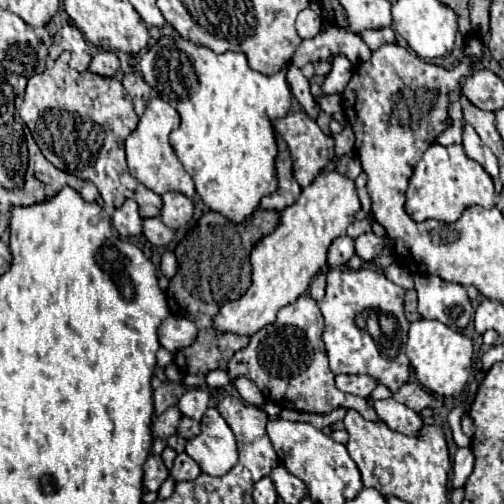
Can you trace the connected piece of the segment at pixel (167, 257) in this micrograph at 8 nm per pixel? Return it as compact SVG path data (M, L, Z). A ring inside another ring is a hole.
M165 252L163 258L161 258L161 274L163 274L165 278L173 278L173 276L175 276L175 270L177 270L175 254L173 254L173 252Z

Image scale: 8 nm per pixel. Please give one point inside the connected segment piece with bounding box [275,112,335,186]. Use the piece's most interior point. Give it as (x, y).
(310, 149)

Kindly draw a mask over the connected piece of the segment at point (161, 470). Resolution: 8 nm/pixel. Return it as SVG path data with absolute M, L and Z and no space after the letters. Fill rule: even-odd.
M149 454L149 458L147 458L143 470L145 470L145 476L143 476L145 490L155 490L155 492L157 492L159 486L161 486L161 484L165 482L165 478L169 476L167 466L163 464L161 456L157 456L157 454Z

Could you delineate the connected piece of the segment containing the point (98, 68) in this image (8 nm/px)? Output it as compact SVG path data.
M113 52L95 54L95 58L91 60L91 66L89 66L89 72L105 76L105 78L117 76L117 70L119 70L119 60L117 60L117 56Z

